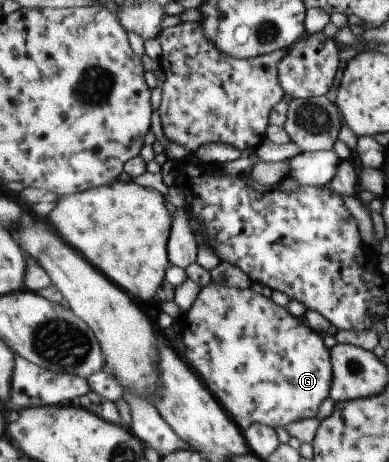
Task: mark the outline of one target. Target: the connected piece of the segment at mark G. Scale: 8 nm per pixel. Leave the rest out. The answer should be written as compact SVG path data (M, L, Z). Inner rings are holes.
M210 282L205 287L201 287L200 294L196 304L187 312L184 321L181 322L181 340L184 344L184 356L188 358L188 362L192 364L192 370L196 370L196 374L200 374L200 378L204 380L204 384L216 395L216 398L223 402L224 408L232 414L232 418L240 423L240 426L247 430L252 424L268 424L276 429L278 427L286 427L292 422L303 421L318 417L320 406L323 406L324 400L330 397L332 388L332 380L334 380L334 372L332 372L332 355L331 348L326 348L326 342L320 338L318 332L306 326L300 318L295 317L287 308L278 306L270 297L266 298L254 290L233 288L229 283L217 284Z

